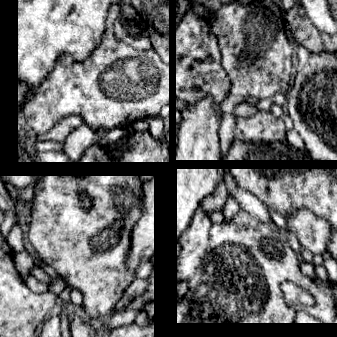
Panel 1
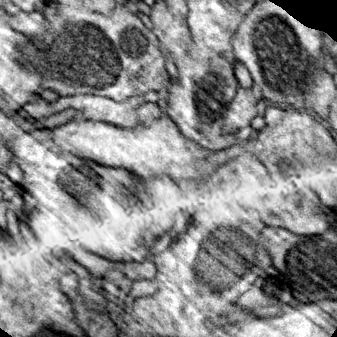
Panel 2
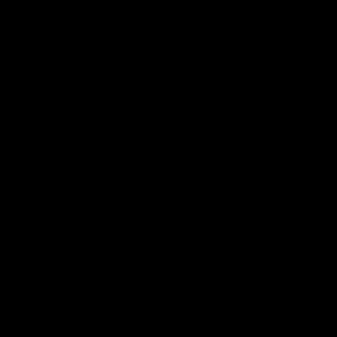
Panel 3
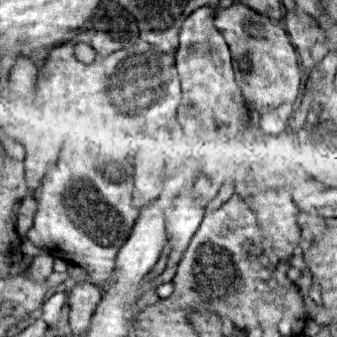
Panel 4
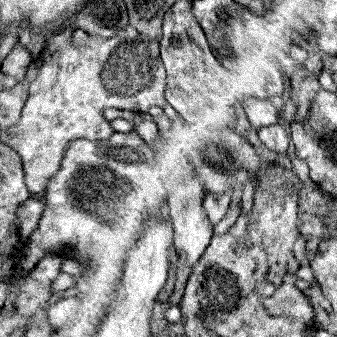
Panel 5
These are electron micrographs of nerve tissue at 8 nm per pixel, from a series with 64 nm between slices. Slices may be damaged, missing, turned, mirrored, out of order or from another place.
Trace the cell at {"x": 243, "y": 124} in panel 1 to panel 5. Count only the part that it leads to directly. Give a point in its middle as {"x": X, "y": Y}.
{"x": 275, "y": 139}

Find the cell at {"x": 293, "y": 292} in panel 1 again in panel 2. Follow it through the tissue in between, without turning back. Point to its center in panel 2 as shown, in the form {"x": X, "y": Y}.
{"x": 104, "y": 1}

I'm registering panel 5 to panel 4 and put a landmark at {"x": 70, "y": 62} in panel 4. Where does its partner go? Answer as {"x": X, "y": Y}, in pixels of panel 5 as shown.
{"x": 65, "y": 50}

